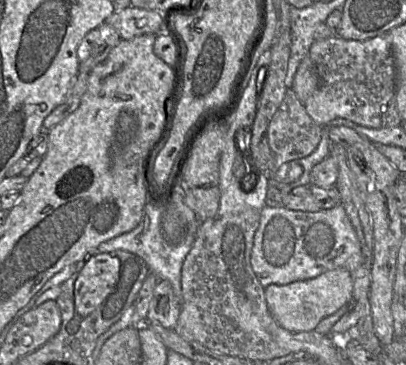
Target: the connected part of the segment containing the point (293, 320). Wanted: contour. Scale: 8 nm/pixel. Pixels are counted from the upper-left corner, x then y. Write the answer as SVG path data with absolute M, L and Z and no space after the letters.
M337 268L312 279L286 285L270 284L264 293L268 309L280 326L292 332L312 331L323 318L352 302L353 281L347 269Z

